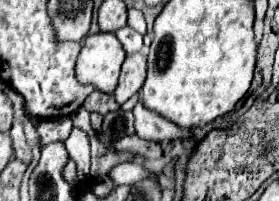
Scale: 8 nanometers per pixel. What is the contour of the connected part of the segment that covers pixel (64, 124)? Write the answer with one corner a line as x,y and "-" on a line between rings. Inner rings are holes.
60,116
60,118
50,118
50,120
42,120
42,124
38,126
40,138
44,144
50,144
54,140
66,140
72,128
72,120
70,116

